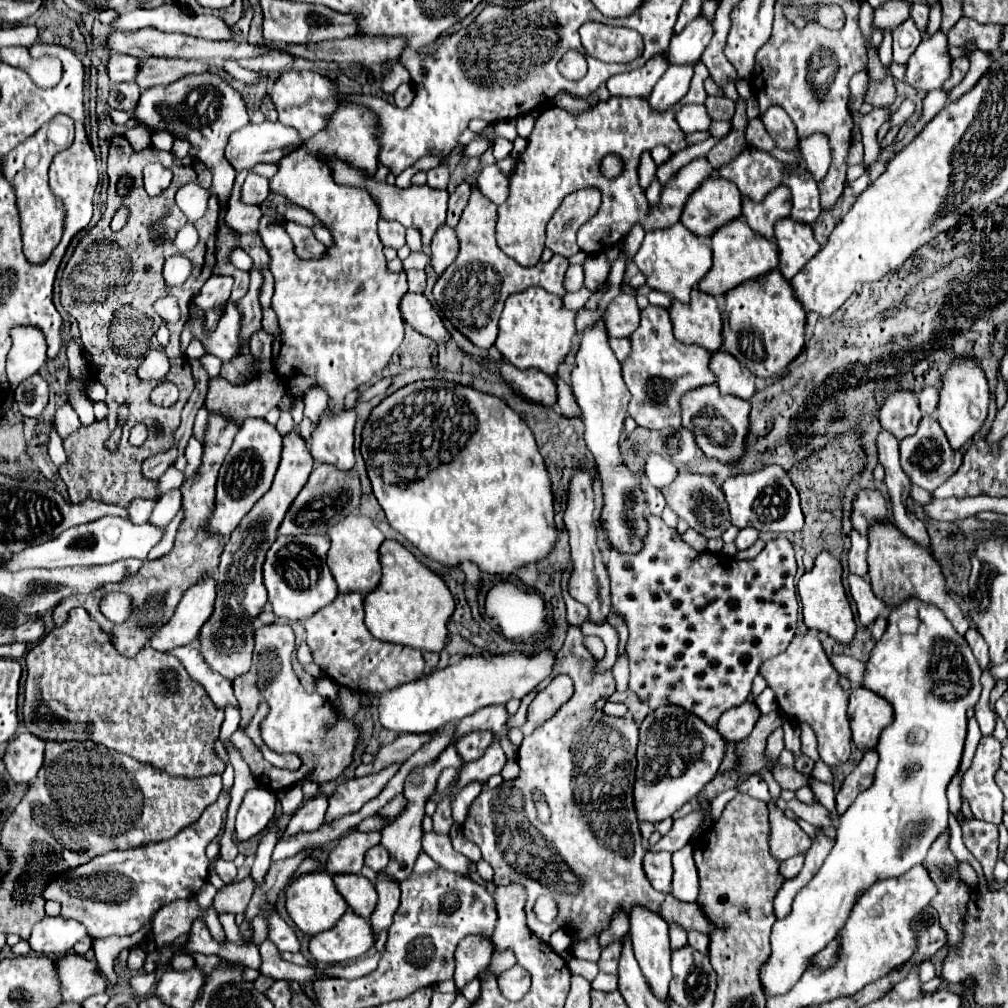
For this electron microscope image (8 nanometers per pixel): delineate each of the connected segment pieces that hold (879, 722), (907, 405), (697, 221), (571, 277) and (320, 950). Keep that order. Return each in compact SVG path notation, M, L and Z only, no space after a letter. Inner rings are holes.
M855 688L849 696L847 716L853 732L853 742L859 750L869 750L875 748L879 732L893 722L893 708L875 692L869 692L867 688Z
M911 392L889 394L887 402L879 410L879 420L887 432L897 436L897 440L913 436L913 432L917 432L917 424L921 422L917 398Z
M709 176L701 188L689 194L681 224L697 236L711 236L719 226L741 216L741 192L723 176Z
M569 266L565 272L565 292L577 292L583 286L583 266Z
M349 908L349 912L341 916L337 928L311 938L309 952L317 962L339 964L363 956L373 944L375 940L369 922Z

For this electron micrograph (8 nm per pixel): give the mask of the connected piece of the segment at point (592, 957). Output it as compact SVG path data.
M591 936L589 940L577 942L573 948L573 955L579 960L589 960L589 962L597 962L601 954L601 948L597 944L597 936Z

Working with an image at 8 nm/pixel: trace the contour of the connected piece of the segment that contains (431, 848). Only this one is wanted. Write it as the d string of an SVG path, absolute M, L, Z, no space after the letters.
M425 832L423 834L423 850L445 870L449 872L457 872L465 878L469 878L469 868L471 868L471 860L467 860L463 854L455 852L451 846L451 838L449 836L439 836L435 832Z

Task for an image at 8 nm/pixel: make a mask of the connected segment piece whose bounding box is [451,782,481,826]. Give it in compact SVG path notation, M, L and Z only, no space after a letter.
M469 784L469 786L465 786L457 796L455 796L455 800L453 800L453 804L451 804L451 810L453 810L453 818L455 818L455 822L461 826L463 822L465 822L465 816L469 814L469 806L471 806L471 802L475 800L475 796L481 792L481 784Z

